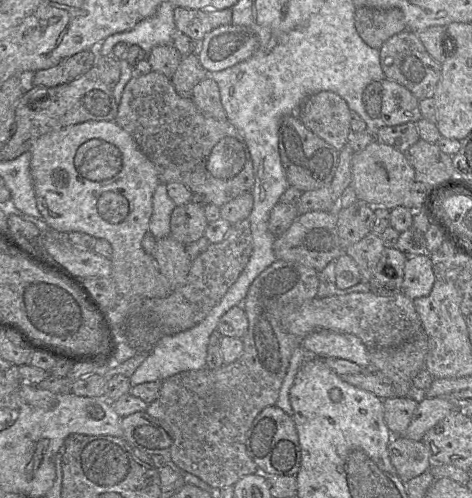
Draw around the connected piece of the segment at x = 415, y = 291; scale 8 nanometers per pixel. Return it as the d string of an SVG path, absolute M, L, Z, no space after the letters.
M430 254L407 258L401 292L408 298L414 300L427 296L431 292L435 281Z

